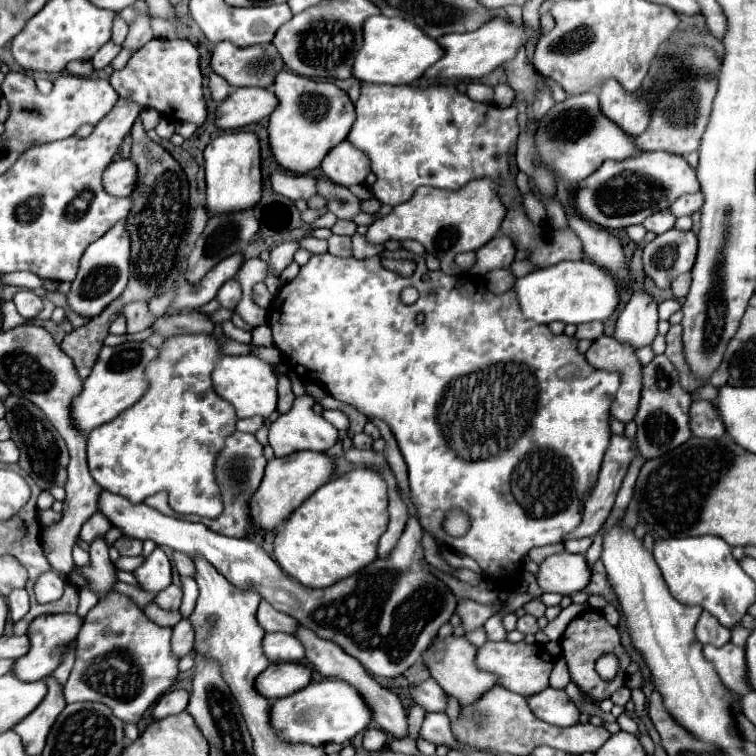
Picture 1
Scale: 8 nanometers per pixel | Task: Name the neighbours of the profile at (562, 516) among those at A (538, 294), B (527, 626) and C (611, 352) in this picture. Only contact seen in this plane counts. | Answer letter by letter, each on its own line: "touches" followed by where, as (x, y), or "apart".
A: touches (521, 311)
B: apart
C: touches (609, 370)

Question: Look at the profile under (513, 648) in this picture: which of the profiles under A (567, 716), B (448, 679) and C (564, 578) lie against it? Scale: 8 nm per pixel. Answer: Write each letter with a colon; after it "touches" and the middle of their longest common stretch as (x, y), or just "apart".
A: touches (538, 692)
B: touches (485, 669)
C: apart

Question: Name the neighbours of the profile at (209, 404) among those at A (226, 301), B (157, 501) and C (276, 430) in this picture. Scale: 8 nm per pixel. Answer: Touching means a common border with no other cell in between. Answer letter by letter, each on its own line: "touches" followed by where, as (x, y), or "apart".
A: apart
B: touches (167, 499)
C: apart

